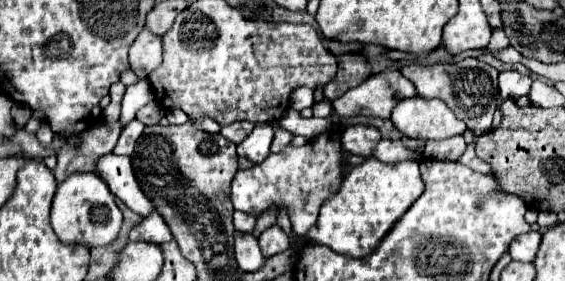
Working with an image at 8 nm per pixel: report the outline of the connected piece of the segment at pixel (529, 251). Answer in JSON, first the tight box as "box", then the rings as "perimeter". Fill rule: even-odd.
{"box":[509,231,541,261],"perimeter":[[[529,231],[529,233],[517,237],[517,239],[511,243],[509,255],[511,255],[515,261],[533,261],[535,255],[537,255],[539,243],[541,243],[541,233],[539,233],[539,231]]]}

